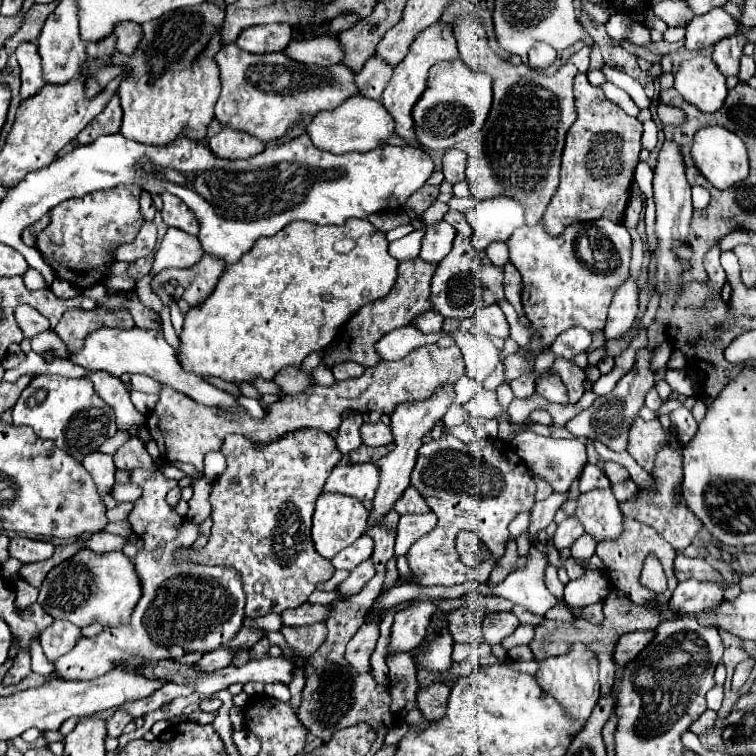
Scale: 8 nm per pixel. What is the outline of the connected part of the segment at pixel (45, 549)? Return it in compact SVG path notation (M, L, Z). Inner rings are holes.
M13 536L11 546L9 546L11 558L17 558L25 564L47 560L47 558L51 558L53 550L55 550L55 546L51 542L31 540L31 538L25 538L25 536Z

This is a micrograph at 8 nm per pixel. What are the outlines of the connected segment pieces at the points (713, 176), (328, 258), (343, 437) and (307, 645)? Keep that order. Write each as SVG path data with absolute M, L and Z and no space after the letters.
M707 126L695 132L693 136L693 146L691 146L691 158L695 162L695 168L717 188L717 190L727 190L735 182L743 180L749 172L749 162L747 162L747 152L739 136L731 134L723 126Z
M349 218L343 226L291 222L279 234L259 238L235 266L227 266L207 302L185 316L179 362L197 376L213 374L227 382L251 382L255 376L273 380L285 366L299 366L311 352L325 350L337 330L365 304L383 298L395 278L397 260L387 250L387 240L369 220Z
M355 412L349 418L343 418L343 422L337 430L337 438L335 438L341 454L349 454L351 450L357 450L363 444L361 424L363 424L363 418L359 412Z
M317 622L313 626L283 626L280 632L289 648L295 652L295 662L301 662L303 658L312 655L327 636L327 628L323 622Z

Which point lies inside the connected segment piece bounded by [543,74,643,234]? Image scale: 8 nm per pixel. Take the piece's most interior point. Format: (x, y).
(602, 149)

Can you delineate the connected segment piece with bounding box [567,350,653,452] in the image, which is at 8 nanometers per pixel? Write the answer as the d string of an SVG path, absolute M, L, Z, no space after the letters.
M639 350L633 368L617 382L613 392L597 398L591 408L583 410L573 420L569 420L567 430L577 438L593 438L593 440L605 444L607 448L611 448L615 452L625 452L631 424L639 416L639 410L645 404L645 394L653 388L653 374L649 370L649 356L651 356L651 352Z

